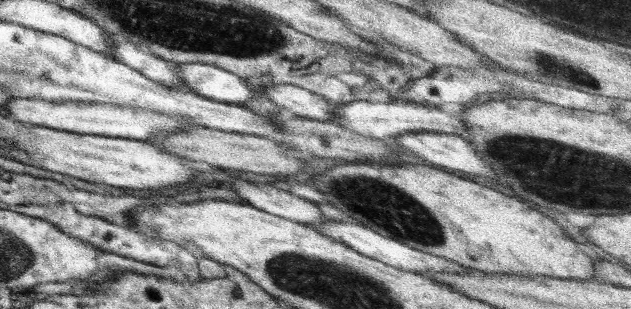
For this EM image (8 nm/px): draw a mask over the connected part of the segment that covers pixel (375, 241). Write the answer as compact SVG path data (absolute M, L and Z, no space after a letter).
M329 220L329 222L323 222L323 224L305 224L311 226L311 229L319 231L319 233L329 236L337 241L343 242L363 255L369 256L369 258L375 258L375 260L387 263L388 266L394 268L400 268L400 270L412 271L425 275L426 273L440 273L445 275L467 275L468 273L475 272L473 269L463 266L463 263L459 264L447 257L435 256L433 254L425 253L420 250L415 250L413 247L407 246L401 243L400 240L393 240L393 238L385 238L365 226L357 226L357 224L351 224L351 222L335 222L335 220Z

